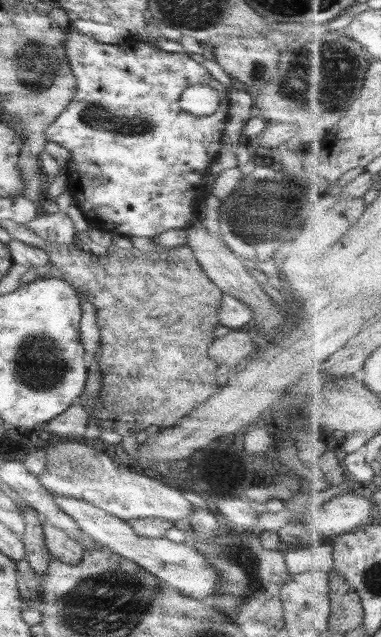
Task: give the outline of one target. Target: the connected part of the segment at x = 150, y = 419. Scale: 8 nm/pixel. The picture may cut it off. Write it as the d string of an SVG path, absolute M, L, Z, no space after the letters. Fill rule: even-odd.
M76 242L48 243L43 252L59 272L59 278L69 284L80 298L90 302L95 310L101 336L97 364L102 374L102 383L99 403L93 407L93 413L101 431L113 431L122 437L136 434L147 426L158 426L160 429L173 426L186 412L193 410L219 388L215 377L221 369L207 358L207 346L215 338L213 332L218 324L216 312L221 308L223 294L208 280L187 245L158 253L138 251L135 247L121 249L111 244L105 254L95 255ZM145 318L165 326L145 326Z

